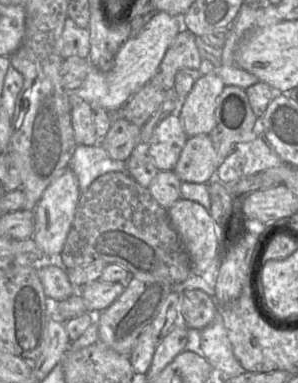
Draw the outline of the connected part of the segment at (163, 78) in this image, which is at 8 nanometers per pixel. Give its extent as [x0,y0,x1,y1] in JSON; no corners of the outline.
[149,23,201,93]

